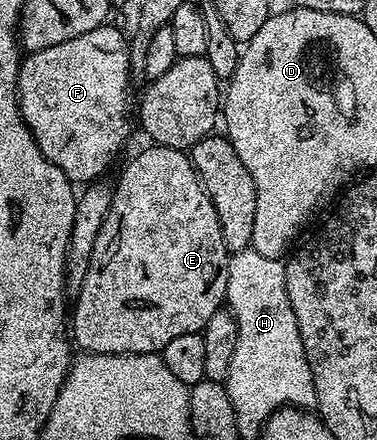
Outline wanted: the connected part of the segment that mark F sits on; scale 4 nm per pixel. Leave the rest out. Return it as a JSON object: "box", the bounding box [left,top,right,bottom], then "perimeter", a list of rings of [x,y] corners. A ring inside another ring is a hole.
{"box":[18,23,132,186],"perimeter":[[[113,23],[101,24],[96,30],[88,30],[88,34],[80,34],[80,38],[68,38],[68,42],[60,42],[60,46],[48,46],[39,52],[31,52],[18,65],[18,108],[22,112],[24,122],[44,158],[52,162],[52,166],[60,166],[64,174],[70,179],[70,183],[75,186],[85,186],[93,180],[99,179],[103,175],[102,171],[113,162],[118,156],[118,151],[122,148],[122,143],[130,136],[130,116],[132,120],[132,104],[130,108],[130,45],[127,37],[122,37],[122,32],[118,28],[113,28]]]}

